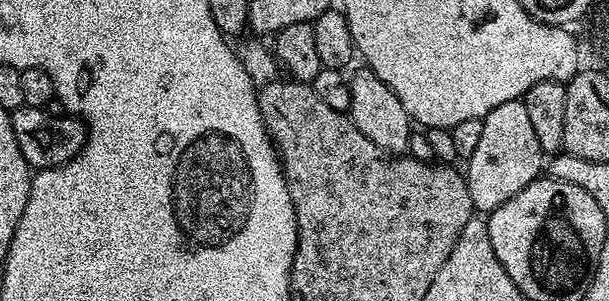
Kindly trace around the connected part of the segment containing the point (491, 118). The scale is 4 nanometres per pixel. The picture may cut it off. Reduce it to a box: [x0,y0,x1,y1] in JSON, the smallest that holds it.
[464,99,544,214]

